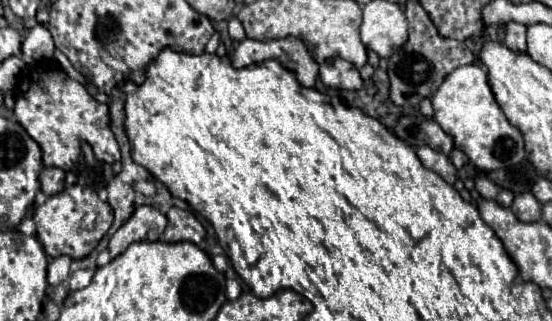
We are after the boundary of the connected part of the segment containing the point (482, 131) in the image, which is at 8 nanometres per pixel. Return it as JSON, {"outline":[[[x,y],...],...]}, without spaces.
{"outline":[[[470,63],[454,69],[432,95],[432,107],[434,121],[454,139],[456,149],[464,151],[480,171],[512,167],[524,159],[522,135],[516,127],[510,125],[500,105],[496,103],[484,67]]]}

